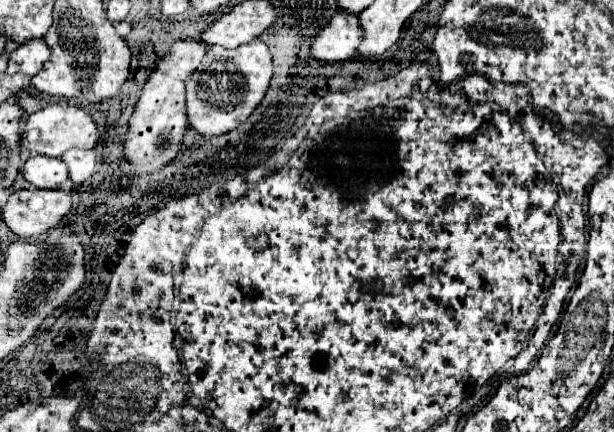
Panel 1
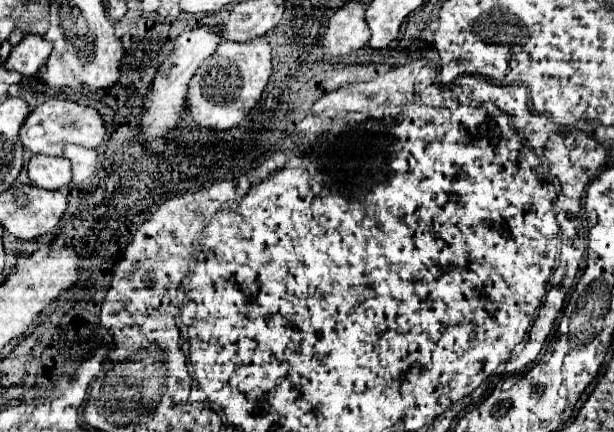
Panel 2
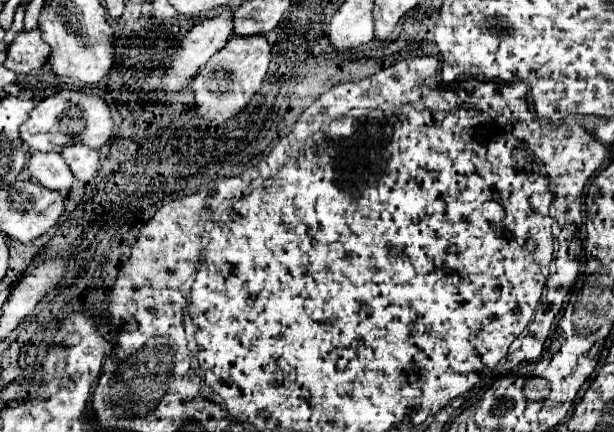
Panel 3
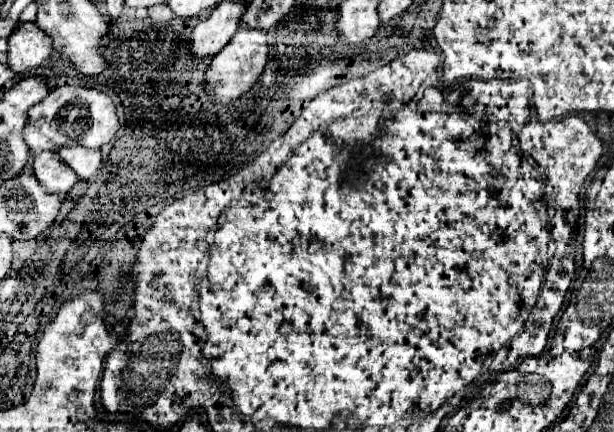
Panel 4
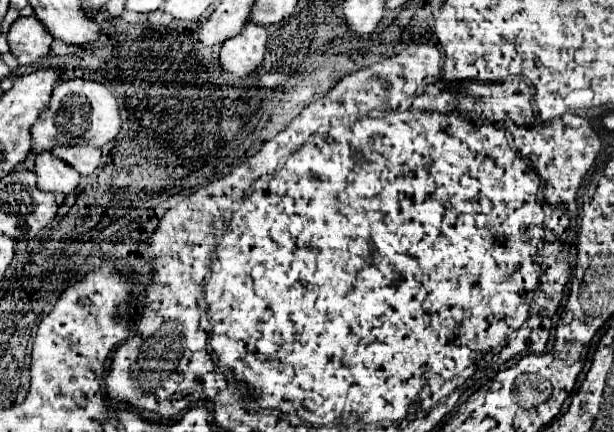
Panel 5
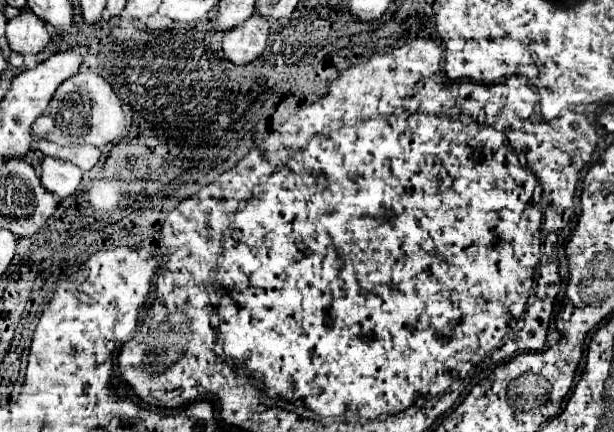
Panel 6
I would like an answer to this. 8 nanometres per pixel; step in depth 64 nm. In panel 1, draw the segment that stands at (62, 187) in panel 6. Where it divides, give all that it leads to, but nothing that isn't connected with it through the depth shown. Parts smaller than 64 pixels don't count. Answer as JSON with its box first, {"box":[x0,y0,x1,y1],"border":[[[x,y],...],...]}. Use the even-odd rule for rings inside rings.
{"box":[22,156,68,190],"border":[[[32,156],[22,168],[24,180],[34,188],[56,190],[68,178],[68,166],[60,158],[50,156]]]}

